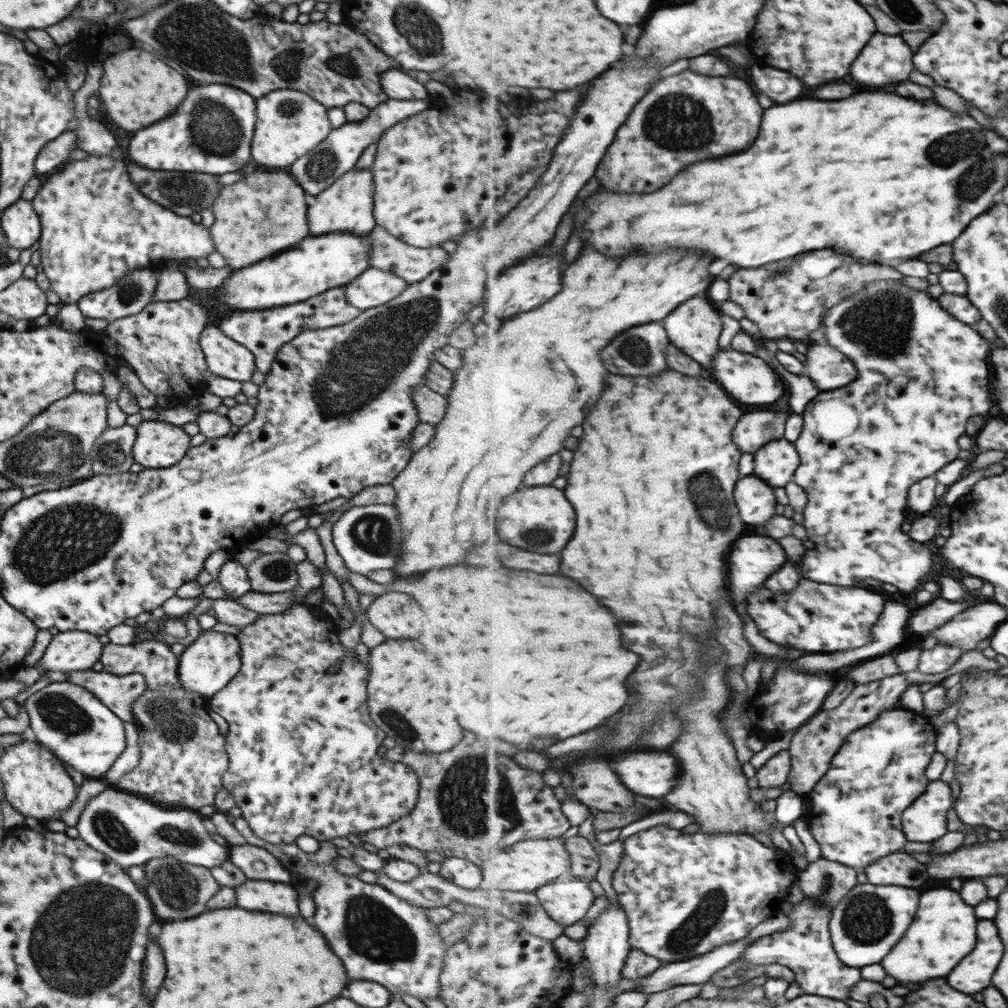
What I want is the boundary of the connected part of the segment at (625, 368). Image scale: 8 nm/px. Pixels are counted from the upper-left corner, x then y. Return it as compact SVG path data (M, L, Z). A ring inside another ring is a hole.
M659 322L645 324L627 330L627 334L615 338L609 348L603 348L603 364L615 372L615 374L627 374L627 376L653 376L663 370L669 369L667 364L667 348L670 338L667 329Z

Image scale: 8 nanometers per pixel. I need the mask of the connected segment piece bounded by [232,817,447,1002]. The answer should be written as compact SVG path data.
M243 817L235 818L232 823L233 828L239 832L247 845L258 846L267 849L289 872L301 874L307 879L315 879L317 887L311 892L315 905L313 914L313 928L317 928L327 944L331 946L333 954L341 960L345 966L345 972L353 980L371 980L387 988L387 992L393 994L405 993L423 999L439 999L439 975L443 966L443 955L446 951L444 940L439 934L437 925L431 922L426 915L426 908L405 902L405 899L391 894L377 883L365 883L355 875L341 874L333 868L332 862L337 855L337 847L330 841L318 842L318 849L313 853L301 851L295 843L275 843L265 842L262 838L253 834L248 828Z

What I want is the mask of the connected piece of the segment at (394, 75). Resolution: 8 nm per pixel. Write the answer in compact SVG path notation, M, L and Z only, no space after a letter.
M400 68L389 69L381 73L380 87L389 99L411 100L428 96L423 85L406 75Z

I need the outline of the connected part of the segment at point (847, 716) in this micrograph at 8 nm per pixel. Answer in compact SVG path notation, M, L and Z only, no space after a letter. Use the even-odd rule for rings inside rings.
M901 674L856 685L851 696L845 698L839 708L827 711L823 709L815 714L807 724L795 732L795 736L792 738L790 744L792 769L787 782L790 789L798 794L810 793L830 769L833 758L845 744L847 737L856 730L875 722L881 716L881 712L901 708L901 696L909 685L911 683L907 682L905 676Z

